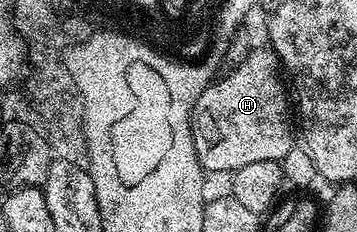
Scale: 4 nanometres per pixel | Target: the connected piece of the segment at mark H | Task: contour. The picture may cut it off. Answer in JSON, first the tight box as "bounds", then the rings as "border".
{"bounds":[190,48,295,173],"border":[[[254,48],[251,55],[243,63],[228,70],[229,73],[225,77],[223,75],[210,82],[210,85],[196,100],[190,121],[196,155],[206,172],[226,171],[226,173],[232,173],[239,167],[259,163],[260,160],[280,161],[295,144],[289,115],[291,101],[290,98],[289,101],[287,99],[289,93],[283,78],[281,64],[273,50],[264,48]]]}

